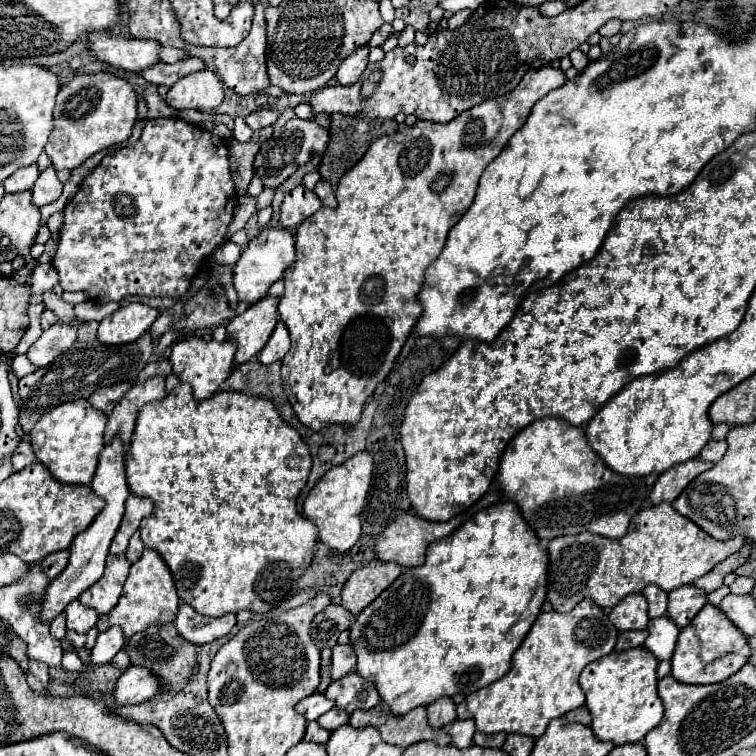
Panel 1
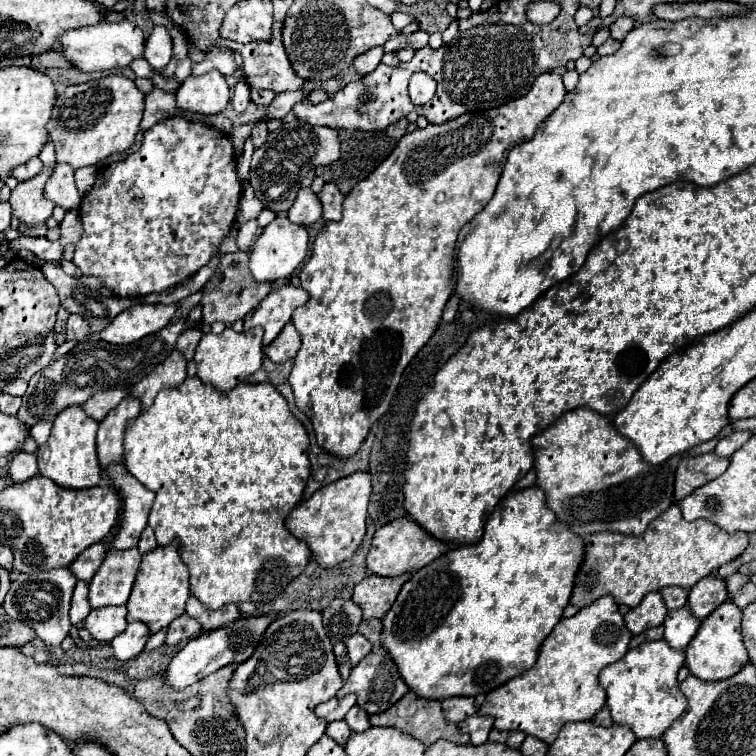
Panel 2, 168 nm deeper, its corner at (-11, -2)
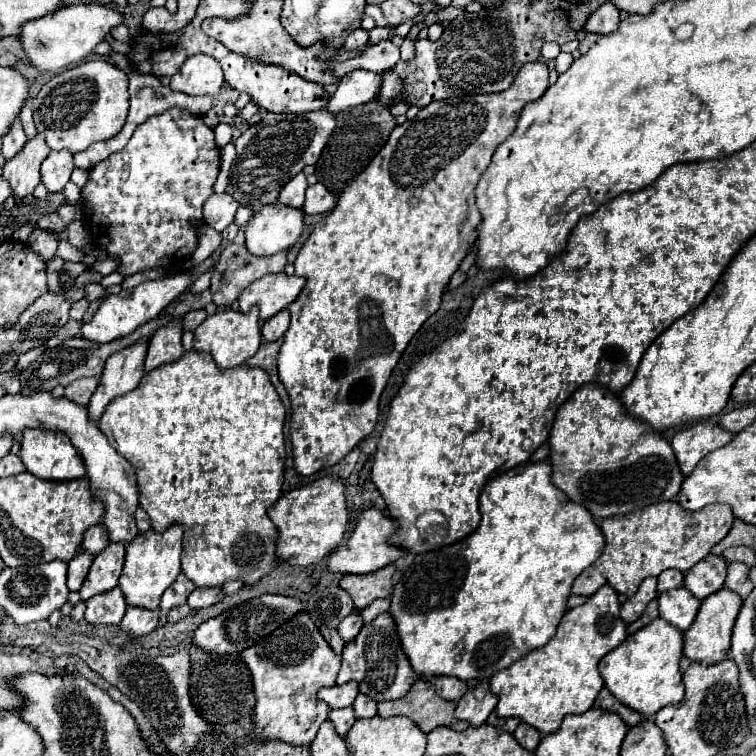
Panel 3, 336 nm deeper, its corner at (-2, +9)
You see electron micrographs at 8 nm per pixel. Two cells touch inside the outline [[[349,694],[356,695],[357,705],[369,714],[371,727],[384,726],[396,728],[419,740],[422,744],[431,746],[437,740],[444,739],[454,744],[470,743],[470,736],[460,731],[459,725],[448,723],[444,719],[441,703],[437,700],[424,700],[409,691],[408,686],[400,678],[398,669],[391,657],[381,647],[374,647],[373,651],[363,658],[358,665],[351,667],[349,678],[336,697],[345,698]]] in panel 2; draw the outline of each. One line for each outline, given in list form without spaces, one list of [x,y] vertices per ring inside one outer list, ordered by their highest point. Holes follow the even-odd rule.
[[[374,647],[373,651],[363,658],[358,665],[351,667],[349,678],[338,690],[336,697],[342,699],[349,696],[349,694],[354,694],[359,708],[362,708],[369,715],[375,715],[394,706],[408,691],[408,686],[400,678],[400,673],[398,673],[398,669],[392,662],[391,657],[383,648]]]
[[[411,691],[404,694],[403,698],[400,698],[388,710],[375,715],[369,715],[369,721],[371,727],[384,726],[401,730],[404,734],[408,734],[408,736],[412,736],[415,740],[425,744],[426,747],[431,746],[431,744],[440,739],[459,745],[470,743],[470,736],[460,731],[459,725],[448,723],[444,719],[440,702],[437,700],[424,700]]]

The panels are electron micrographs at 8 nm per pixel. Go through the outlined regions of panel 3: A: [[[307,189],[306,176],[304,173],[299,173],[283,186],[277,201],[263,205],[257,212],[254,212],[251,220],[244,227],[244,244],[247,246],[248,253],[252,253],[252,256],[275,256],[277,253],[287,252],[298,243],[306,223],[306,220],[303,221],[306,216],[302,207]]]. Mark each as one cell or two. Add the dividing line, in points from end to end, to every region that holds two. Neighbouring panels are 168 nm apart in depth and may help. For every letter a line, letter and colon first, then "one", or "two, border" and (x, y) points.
A: two, border (277, 200), (289, 206), (301, 209)

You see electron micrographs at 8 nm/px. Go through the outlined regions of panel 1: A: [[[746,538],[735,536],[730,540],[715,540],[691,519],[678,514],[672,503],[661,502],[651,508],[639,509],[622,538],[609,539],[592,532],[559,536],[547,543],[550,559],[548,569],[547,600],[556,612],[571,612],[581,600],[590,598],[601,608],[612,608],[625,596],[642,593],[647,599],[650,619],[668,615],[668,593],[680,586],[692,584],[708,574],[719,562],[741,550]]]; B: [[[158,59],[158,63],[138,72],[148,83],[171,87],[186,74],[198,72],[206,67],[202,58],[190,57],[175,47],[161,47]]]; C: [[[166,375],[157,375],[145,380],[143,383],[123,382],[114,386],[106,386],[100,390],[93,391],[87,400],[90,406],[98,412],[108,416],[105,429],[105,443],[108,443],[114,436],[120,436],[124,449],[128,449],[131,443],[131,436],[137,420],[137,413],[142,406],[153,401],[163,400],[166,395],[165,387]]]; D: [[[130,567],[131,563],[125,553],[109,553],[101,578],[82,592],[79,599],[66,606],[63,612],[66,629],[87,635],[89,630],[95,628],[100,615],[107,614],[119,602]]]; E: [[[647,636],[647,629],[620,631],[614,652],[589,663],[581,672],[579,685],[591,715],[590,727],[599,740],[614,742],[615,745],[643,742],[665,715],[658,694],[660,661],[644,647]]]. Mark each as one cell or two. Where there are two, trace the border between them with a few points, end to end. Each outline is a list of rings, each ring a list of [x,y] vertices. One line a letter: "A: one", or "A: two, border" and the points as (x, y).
A: two, border (642, 592), (648, 584), (654, 583), (667, 593)
B: two, border (189, 56), (172, 63), (159, 61)
C: two, border (133, 384), (114, 404), (108, 417)
D: two, border (77, 599), (89, 606), (100, 614)
E: two, border (643, 647), (638, 646), (614, 651)

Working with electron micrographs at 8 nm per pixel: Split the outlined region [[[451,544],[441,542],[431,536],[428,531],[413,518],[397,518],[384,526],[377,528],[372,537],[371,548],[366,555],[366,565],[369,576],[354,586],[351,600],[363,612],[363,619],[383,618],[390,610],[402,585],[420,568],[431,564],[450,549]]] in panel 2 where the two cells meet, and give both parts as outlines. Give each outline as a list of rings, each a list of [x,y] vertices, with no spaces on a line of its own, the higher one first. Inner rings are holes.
[[[410,516],[397,518],[376,529],[371,548],[366,555],[367,569],[371,574],[390,578],[406,572],[413,574],[442,556],[450,549],[450,546],[451,544],[441,542],[431,536],[428,531],[424,531],[424,528]]]
[[[406,572],[390,578],[369,573],[369,576],[358,582],[354,586],[351,600],[362,610],[363,619],[383,618],[411,575]]]

